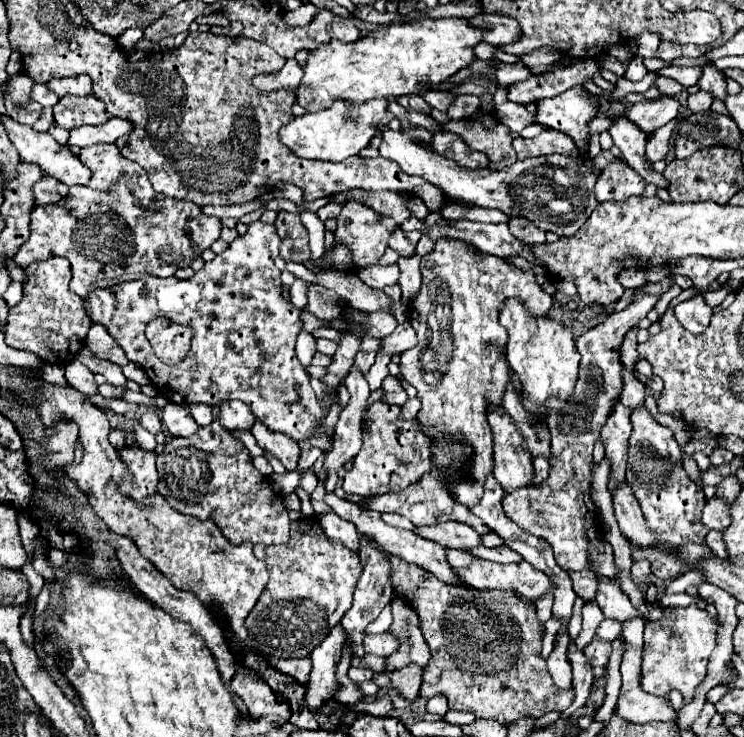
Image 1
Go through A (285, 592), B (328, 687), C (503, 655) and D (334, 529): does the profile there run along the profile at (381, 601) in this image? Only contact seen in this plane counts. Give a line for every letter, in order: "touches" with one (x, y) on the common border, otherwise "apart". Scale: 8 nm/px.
A: touches (355, 586)
B: touches (343, 630)
C: touches (390, 574)
D: touches (359, 544)

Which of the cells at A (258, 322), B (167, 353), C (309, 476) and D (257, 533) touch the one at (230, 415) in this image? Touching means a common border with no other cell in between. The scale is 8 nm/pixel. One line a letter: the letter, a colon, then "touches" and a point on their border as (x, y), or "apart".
A: touches (242, 402)
B: apart
C: apart
D: touches (222, 424)

